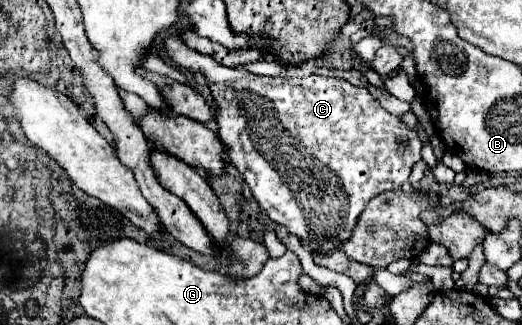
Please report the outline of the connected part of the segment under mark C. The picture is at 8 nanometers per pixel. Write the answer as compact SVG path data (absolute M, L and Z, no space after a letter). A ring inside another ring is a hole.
M168 36L164 42L164 58L170 58L170 62L174 62L174 66L182 66L182 70L190 72L190 74L204 74L208 88L214 96L216 102L216 124L218 124L218 138L224 142L226 146L226 156L228 160L240 170L240 174L244 176L246 184L252 190L254 200L258 202L260 208L266 208L266 214L270 220L274 220L276 224L286 226L292 234L300 236L302 242L306 242L308 246L314 246L314 252L330 252L336 246L342 244L342 240L346 240L356 224L356 218L360 216L360 212L364 210L364 206L368 204L370 198L374 198L380 192L386 190L398 190L402 188L402 184L408 182L410 170L412 166L420 160L420 150L422 150L422 142L418 138L418 134L414 130L410 130L398 116L392 116L390 112L386 112L380 102L366 90L360 86L350 84L344 78L326 78L326 76L308 76L308 78L270 78L270 76L256 76L250 72L244 72L240 68L226 68L222 64L218 64L214 58L206 56L206 54L198 54L196 50L190 50L180 36ZM396 136L406 136L410 140L408 148L404 152L396 150Z

